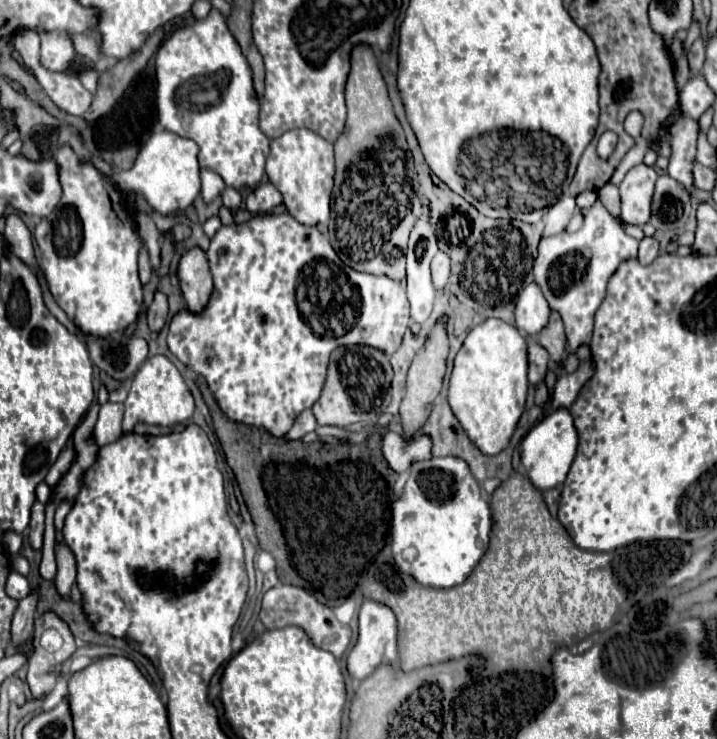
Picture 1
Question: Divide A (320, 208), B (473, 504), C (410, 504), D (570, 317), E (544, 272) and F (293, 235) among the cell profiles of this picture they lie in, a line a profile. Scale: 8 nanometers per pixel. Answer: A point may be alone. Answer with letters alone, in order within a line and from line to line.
A
B C
D E
F

